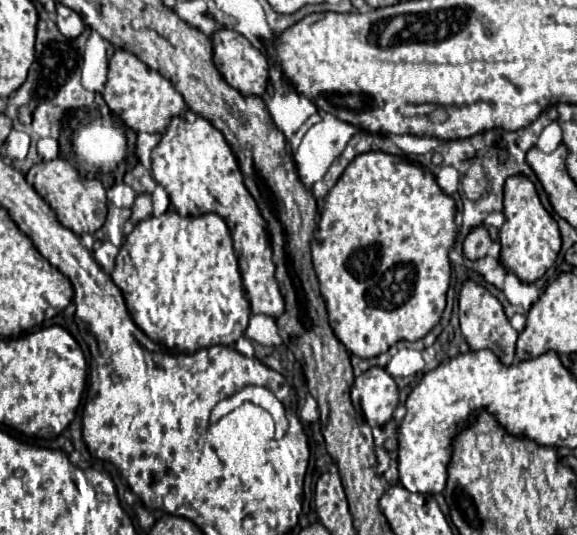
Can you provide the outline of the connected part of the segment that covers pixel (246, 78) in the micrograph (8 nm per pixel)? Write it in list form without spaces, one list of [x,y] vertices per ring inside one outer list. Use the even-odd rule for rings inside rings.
[[[221,28],[221,30],[213,32],[211,42],[213,42],[213,62],[215,62],[217,70],[221,72],[223,80],[245,96],[249,96],[249,94],[261,96],[265,92],[267,78],[269,78],[269,58],[263,54],[263,50],[253,46],[239,32],[227,30],[227,28]]]

